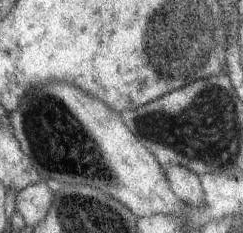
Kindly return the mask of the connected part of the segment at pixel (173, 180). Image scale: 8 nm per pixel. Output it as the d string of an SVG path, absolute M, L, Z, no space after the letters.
M169 165L163 173L171 193L181 201L189 205L199 205L203 201L203 191L199 183L199 175L191 173L187 167L181 165Z

